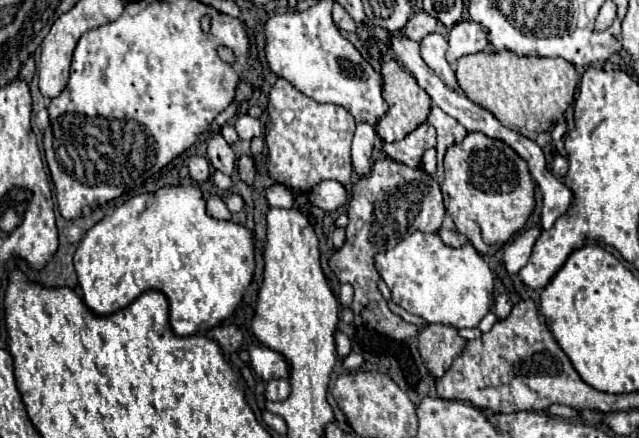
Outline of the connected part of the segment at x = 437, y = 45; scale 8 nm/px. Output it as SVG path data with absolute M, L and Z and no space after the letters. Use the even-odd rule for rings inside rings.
M431 33L427 37L423 37L419 41L421 47L421 57L423 61L449 85L449 87L457 87L455 81L455 73L449 67L449 63L445 61L445 51L447 51L447 39L441 33Z

